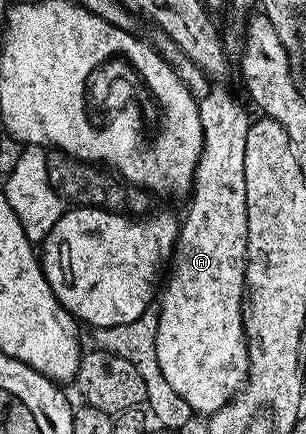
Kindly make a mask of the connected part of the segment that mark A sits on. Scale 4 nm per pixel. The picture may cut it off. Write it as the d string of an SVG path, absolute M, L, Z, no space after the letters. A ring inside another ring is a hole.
M213 89L199 105L204 129L204 151L196 166L190 192L192 204L188 207L188 216L183 216L180 225L180 237L174 248L174 262L167 276L168 284L166 279L158 299L160 320L156 330L156 364L160 366L162 377L168 382L170 389L174 389L176 396L186 401L193 412L200 414L201 411L204 417L210 417L215 411L223 409L248 380L248 338L244 335L244 278L248 252L246 133L250 118L248 119L249 108L244 108L228 91Z

